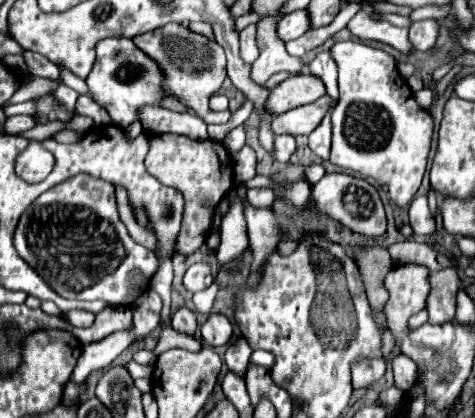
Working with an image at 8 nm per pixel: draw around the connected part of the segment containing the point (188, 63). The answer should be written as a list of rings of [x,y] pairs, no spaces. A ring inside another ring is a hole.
[[[166,24],[162,28],[150,30],[146,34],[140,34],[134,38],[134,44],[146,52],[158,66],[162,68],[164,80],[164,96],[178,98],[180,104],[186,108],[192,108],[206,124],[226,124],[230,120],[231,112],[212,112],[208,106],[208,100],[212,94],[216,94],[226,78],[226,56],[218,42],[208,40],[206,36],[198,36],[196,32],[190,32],[190,28],[182,24]],[[170,38],[172,38],[172,50],[170,50]]]

